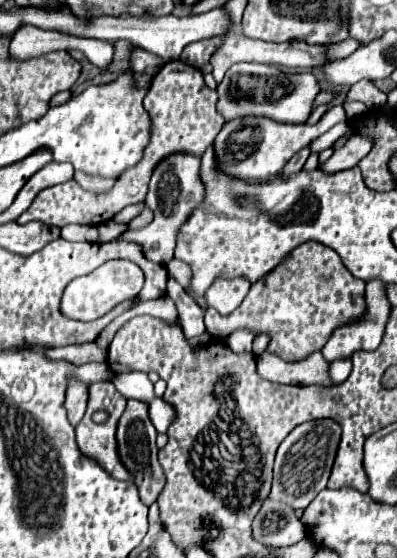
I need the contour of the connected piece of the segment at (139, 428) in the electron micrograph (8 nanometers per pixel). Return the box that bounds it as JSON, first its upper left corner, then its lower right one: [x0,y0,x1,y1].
[116,400,166,506]

